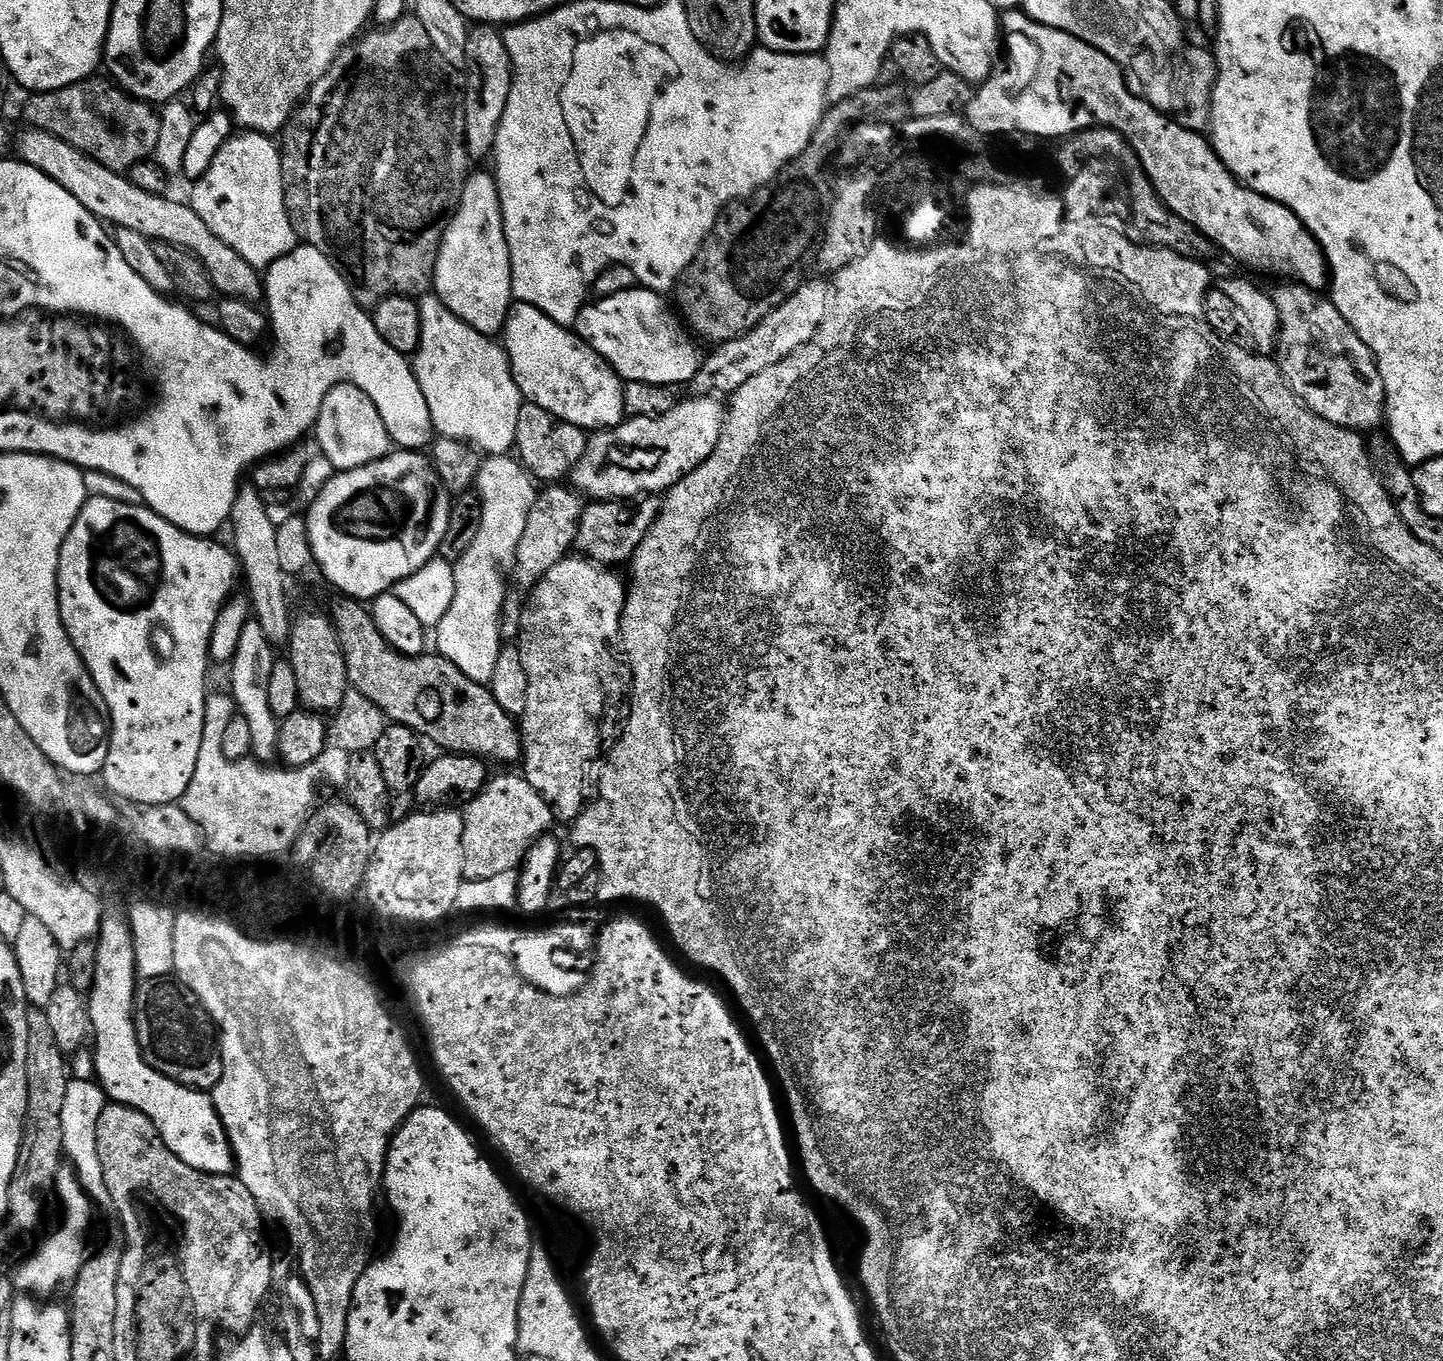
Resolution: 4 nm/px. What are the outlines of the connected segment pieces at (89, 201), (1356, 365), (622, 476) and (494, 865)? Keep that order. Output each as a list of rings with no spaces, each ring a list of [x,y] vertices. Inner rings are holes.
[[[29,127],[27,131],[18,136],[19,159],[58,182],[58,186],[62,186],[66,194],[78,198],[78,202],[82,202],[82,206],[86,206],[86,210],[90,210],[90,214],[94,214],[97,220],[116,228],[138,230],[138,234],[142,234],[147,240],[173,244],[192,252],[200,259],[202,266],[206,266],[212,287],[221,297],[253,302],[259,301],[259,296],[261,299],[261,273],[251,268],[242,254],[238,254],[238,250],[226,246],[222,238],[215,236],[210,226],[206,226],[206,222],[198,218],[191,203],[179,204],[178,201],[171,200],[171,195],[168,194],[146,194],[146,190],[138,190],[138,186],[134,186],[127,175],[102,166],[102,162],[82,154],[82,150],[74,150],[74,146],[54,138],[54,134],[46,134],[33,127]]]
[[[1280,282],[1270,295],[1278,310],[1280,319],[1280,343],[1278,345],[1278,363],[1284,373],[1284,381],[1291,388],[1296,399],[1304,407],[1309,408],[1316,416],[1326,422],[1337,424],[1357,434],[1372,432],[1385,423],[1384,414],[1384,383],[1382,374],[1376,365],[1372,351],[1358,338],[1358,334],[1342,318],[1342,314],[1332,305],[1331,299],[1319,291],[1307,288],[1305,284]]]
[[[693,395],[691,399],[681,399],[670,414],[658,418],[634,416],[616,428],[595,433],[588,441],[586,454],[582,454],[571,474],[575,491],[585,497],[592,496],[588,498],[596,502],[664,494],[683,476],[702,466],[702,462],[714,454],[714,446],[718,446],[726,408],[715,395]]]
[[[493,775],[481,792],[463,809],[464,879],[481,880],[497,874],[516,872],[524,855],[539,837],[551,833],[552,807],[542,798],[539,787],[520,776]]]

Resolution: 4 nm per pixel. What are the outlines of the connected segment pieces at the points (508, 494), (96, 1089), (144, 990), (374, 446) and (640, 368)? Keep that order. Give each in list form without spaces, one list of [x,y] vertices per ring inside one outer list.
[[[434,294],[419,297],[420,317],[422,318],[422,338],[420,345],[417,346],[412,360],[412,369],[416,372],[418,378],[418,386],[422,386],[422,394],[426,394],[426,406],[430,406],[430,418],[432,419],[432,427],[440,436],[445,436],[451,440],[461,440],[467,444],[471,444],[473,448],[481,453],[489,452],[492,456],[485,455],[480,461],[480,473],[476,476],[474,485],[475,491],[478,493],[482,502],[482,526],[478,530],[478,535],[474,537],[474,543],[466,550],[466,554],[462,554],[462,558],[458,558],[454,562],[454,567],[449,561],[443,558],[437,558],[430,561],[426,566],[422,566],[422,570],[418,570],[414,574],[410,574],[410,578],[400,581],[396,585],[394,591],[398,598],[402,598],[402,602],[406,602],[406,606],[410,606],[410,611],[418,618],[418,622],[422,622],[425,629],[432,630],[435,624],[440,624],[436,628],[436,648],[435,651],[441,656],[445,656],[450,662],[454,662],[454,666],[458,666],[458,670],[462,670],[462,674],[466,674],[466,678],[470,678],[474,682],[487,685],[494,674],[494,665],[498,662],[498,654],[502,647],[500,639],[500,615],[504,609],[504,597],[506,595],[506,583],[504,584],[504,563],[511,561],[515,557],[518,550],[518,542],[522,542],[522,534],[526,530],[526,518],[530,518],[530,510],[534,506],[538,495],[537,485],[534,483],[533,477],[527,468],[520,463],[515,455],[500,456],[503,452],[512,452],[516,446],[516,435],[518,434],[518,414],[520,413],[520,405],[522,397],[518,386],[514,382],[514,374],[512,367],[508,361],[508,354],[503,347],[493,337],[484,336],[478,330],[474,330],[474,326],[470,326],[466,322],[462,322],[462,318],[458,318],[458,314],[451,312],[447,306]]]
[[[69,1079],[61,1114],[61,1128],[63,1153],[68,1160],[70,1158],[69,1163],[76,1169],[80,1184],[99,1209],[101,1207],[104,1211],[113,1213],[115,1206],[112,1196],[108,1192],[108,1186],[106,1186],[97,1148],[98,1118],[100,1118],[107,1100],[103,1088],[97,1081]]]
[[[159,976],[153,980],[141,979],[136,986],[136,1037],[140,1052],[154,1070],[158,1070],[168,1080],[187,1088],[197,1088],[200,1092],[211,1093],[218,1086],[224,1073],[224,1059],[220,1053],[218,1029],[210,1015],[202,1006],[198,994],[190,990],[179,979]]]
[[[339,384],[330,390],[330,394],[326,394],[326,402],[322,402],[322,410],[316,419],[314,439],[321,443],[323,456],[342,472],[380,460],[394,448],[378,406],[370,402],[368,392],[358,390],[358,386],[353,384]]]
[[[643,286],[613,296],[601,296],[584,305],[576,319],[574,331],[606,363],[611,364],[617,376],[625,382],[691,385],[702,363],[702,352],[696,349],[697,341],[690,335],[681,317],[670,304],[668,309],[664,300],[667,299],[661,293]]]

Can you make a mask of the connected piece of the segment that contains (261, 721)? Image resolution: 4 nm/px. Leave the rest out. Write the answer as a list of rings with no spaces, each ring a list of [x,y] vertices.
[[[254,618],[242,630],[242,638],[238,641],[238,650],[230,665],[232,671],[232,688],[230,695],[236,702],[238,712],[246,718],[253,738],[251,755],[261,762],[272,762],[277,759],[276,743],[280,734],[280,721],[274,710],[270,710],[270,673],[278,659],[274,642],[266,638],[262,626]]]

